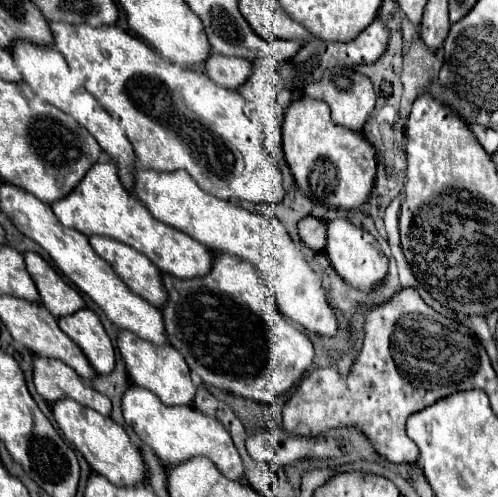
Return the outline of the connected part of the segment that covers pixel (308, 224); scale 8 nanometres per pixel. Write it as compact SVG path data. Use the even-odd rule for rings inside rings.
M308 216L304 220L298 222L298 236L300 240L314 252L322 252L324 244L326 244L326 228L324 228L324 220Z

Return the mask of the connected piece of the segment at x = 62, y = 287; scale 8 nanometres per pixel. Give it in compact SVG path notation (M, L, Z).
M24 252L24 262L38 288L40 304L48 308L56 318L74 314L84 306L78 290L70 288L40 254Z

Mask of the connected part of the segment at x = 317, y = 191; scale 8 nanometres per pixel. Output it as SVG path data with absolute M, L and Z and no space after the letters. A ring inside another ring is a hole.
M304 96L288 106L282 122L282 150L296 184L314 204L352 210L368 200L376 178L376 152L364 136L332 124L324 102Z

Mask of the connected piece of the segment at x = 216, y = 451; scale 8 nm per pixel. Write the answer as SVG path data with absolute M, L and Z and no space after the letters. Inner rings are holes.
M132 384L122 398L122 412L124 412L126 424L132 426L134 432L140 436L140 440L154 450L154 454L160 458L160 462L180 464L194 456L206 456L230 480L240 480L240 476L244 474L242 458L236 452L236 446L234 446L228 430L218 420L208 418L202 412L196 412L196 408L164 406L164 404L160 404L160 400L154 392Z

